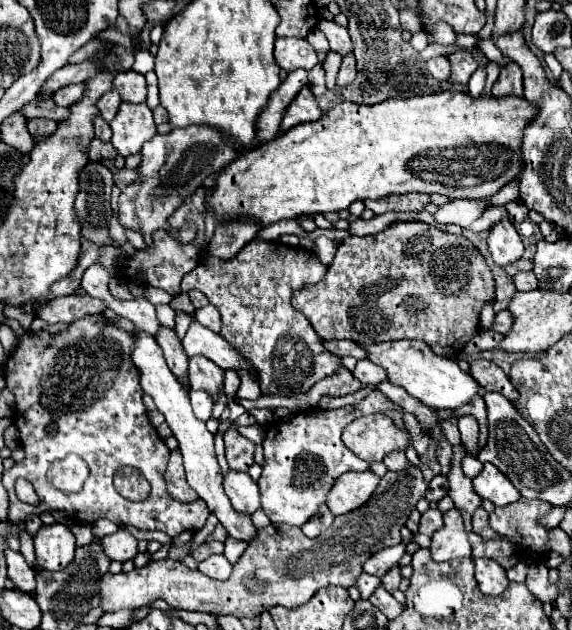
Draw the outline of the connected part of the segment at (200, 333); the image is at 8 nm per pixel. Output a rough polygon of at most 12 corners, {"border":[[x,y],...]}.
{"border":[[192,320],[182,338],[188,356],[202,354],[224,370],[252,366],[220,334]]}

